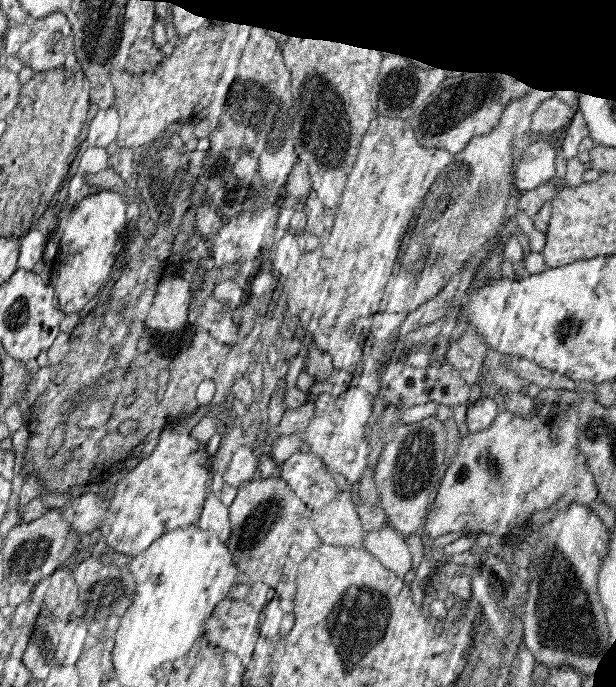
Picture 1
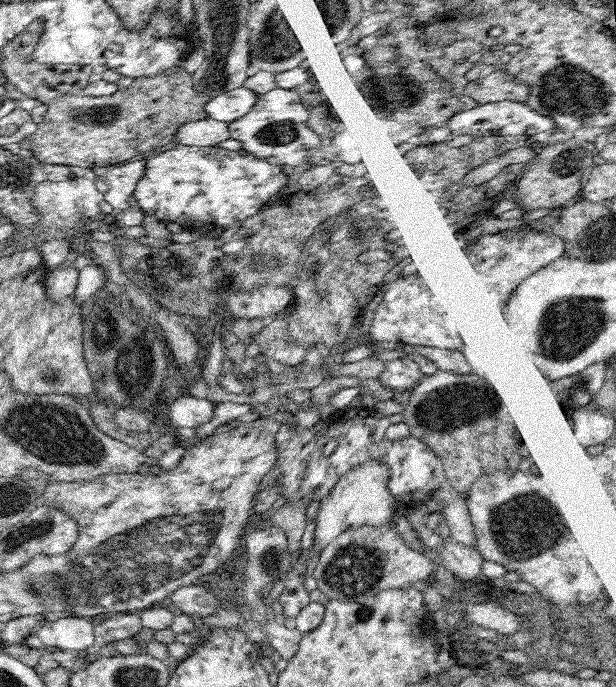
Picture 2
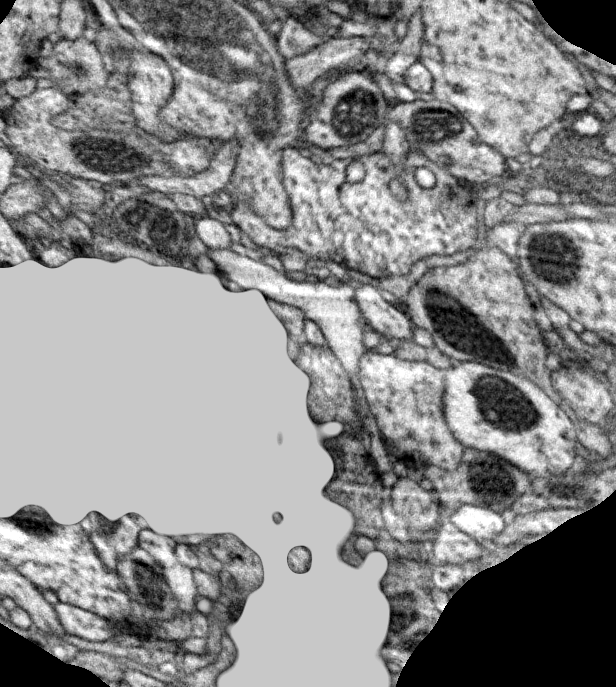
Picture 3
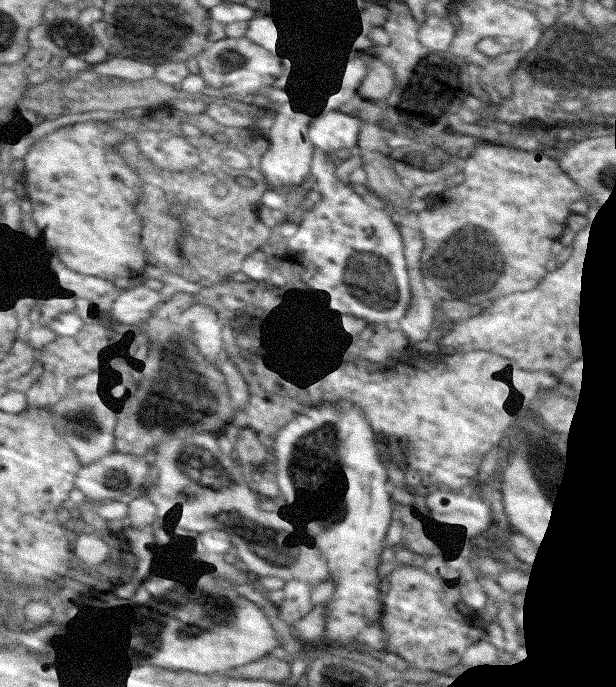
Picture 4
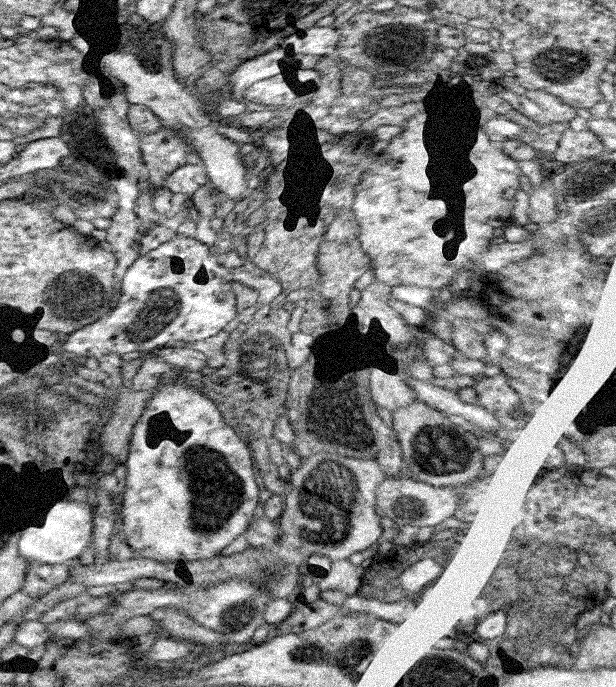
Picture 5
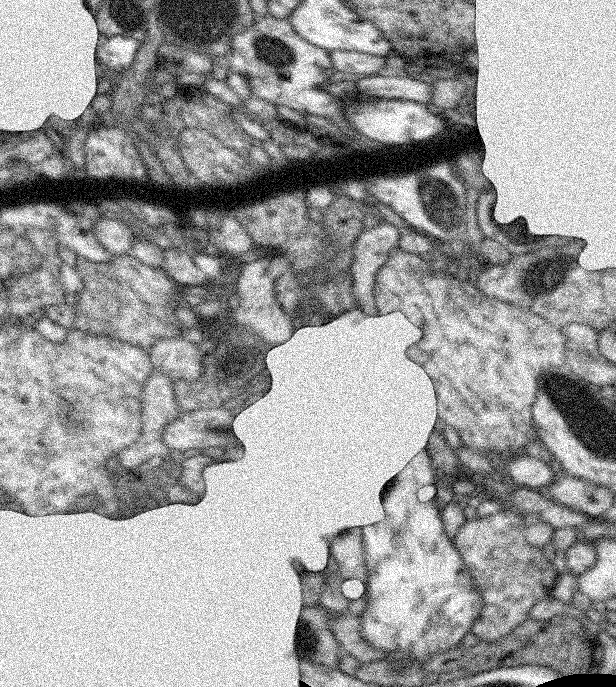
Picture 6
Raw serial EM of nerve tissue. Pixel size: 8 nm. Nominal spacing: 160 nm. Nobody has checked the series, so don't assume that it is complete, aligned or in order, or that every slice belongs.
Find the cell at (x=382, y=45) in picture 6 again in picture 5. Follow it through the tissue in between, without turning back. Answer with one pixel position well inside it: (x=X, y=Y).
(x=270, y=64)

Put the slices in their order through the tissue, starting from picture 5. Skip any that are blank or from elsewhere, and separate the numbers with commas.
5, 4, 6, 1, 2, 3

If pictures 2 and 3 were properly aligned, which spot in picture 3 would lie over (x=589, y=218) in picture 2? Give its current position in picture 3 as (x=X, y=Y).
(x=463, y=502)

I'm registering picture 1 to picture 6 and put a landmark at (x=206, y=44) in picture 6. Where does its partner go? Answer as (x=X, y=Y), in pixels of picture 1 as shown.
(x=0, y=379)

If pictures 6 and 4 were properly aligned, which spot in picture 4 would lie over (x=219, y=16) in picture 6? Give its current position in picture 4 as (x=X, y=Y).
(x=179, y=38)

